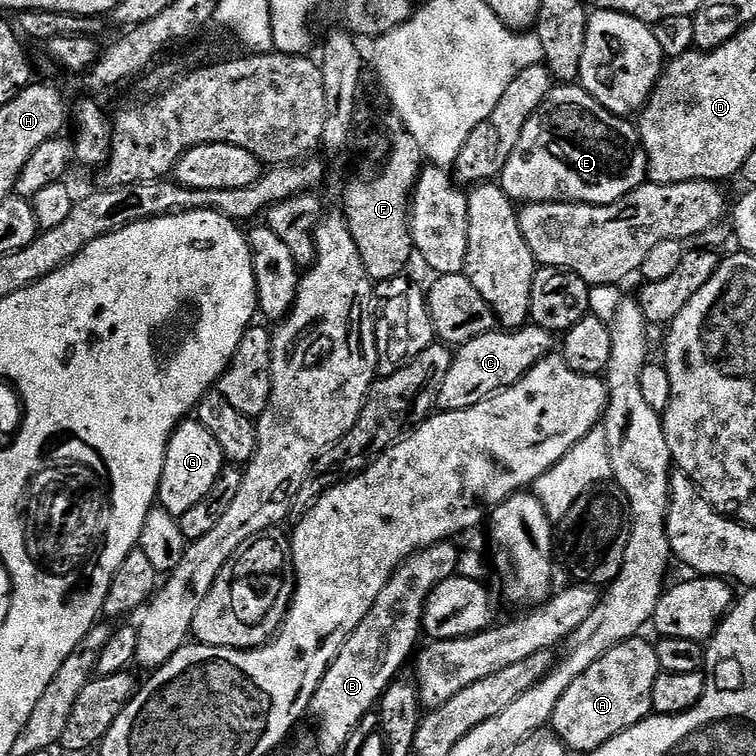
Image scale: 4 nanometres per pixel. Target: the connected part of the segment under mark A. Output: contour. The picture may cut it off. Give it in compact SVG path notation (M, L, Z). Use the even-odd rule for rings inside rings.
M637 638L614 646L582 678L574 678L574 686L562 694L562 702L558 702L552 715L551 731L573 753L591 754L610 738L653 715L654 678L660 673L655 643L647 644L644 638Z

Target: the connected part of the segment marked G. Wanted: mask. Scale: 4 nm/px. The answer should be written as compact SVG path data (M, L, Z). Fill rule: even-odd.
M188 418L176 425L168 439L168 449L164 459L164 469L158 493L159 507L165 508L170 515L180 517L198 506L212 492L217 491L220 471L226 468L222 446L214 439L214 434L200 424L199 419Z

